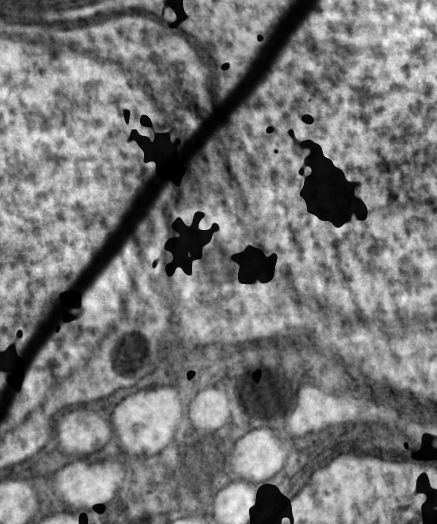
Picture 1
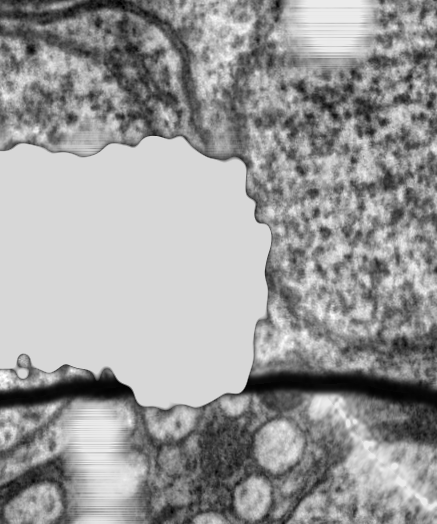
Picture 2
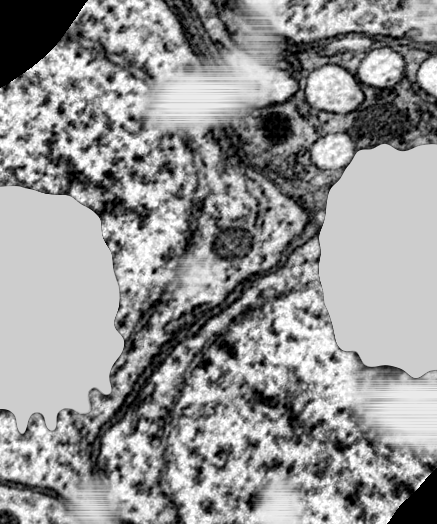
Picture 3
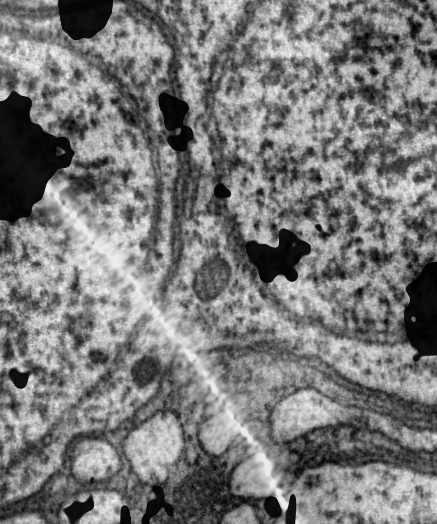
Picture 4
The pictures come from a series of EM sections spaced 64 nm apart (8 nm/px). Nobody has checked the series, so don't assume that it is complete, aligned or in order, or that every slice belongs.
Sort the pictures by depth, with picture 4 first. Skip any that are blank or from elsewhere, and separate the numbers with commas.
4, 3, 1, 2

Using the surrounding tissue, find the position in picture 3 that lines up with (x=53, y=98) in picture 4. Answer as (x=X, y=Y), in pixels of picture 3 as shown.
(x=226, y=484)

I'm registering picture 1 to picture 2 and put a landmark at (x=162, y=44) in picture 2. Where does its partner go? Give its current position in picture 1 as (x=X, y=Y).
(x=188, y=55)

